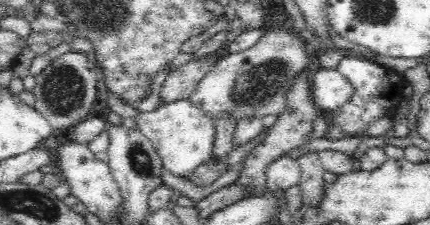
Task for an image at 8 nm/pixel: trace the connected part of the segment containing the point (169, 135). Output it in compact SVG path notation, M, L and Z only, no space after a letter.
M109 90L103 93L103 99L110 112L114 112L122 119L137 123L140 133L151 141L167 173L189 179L201 164L207 164L212 160L215 122L205 117L205 114L199 112L199 109L191 106L189 101L175 101L170 105L156 107L154 111L139 111L138 113L136 105L130 105Z

